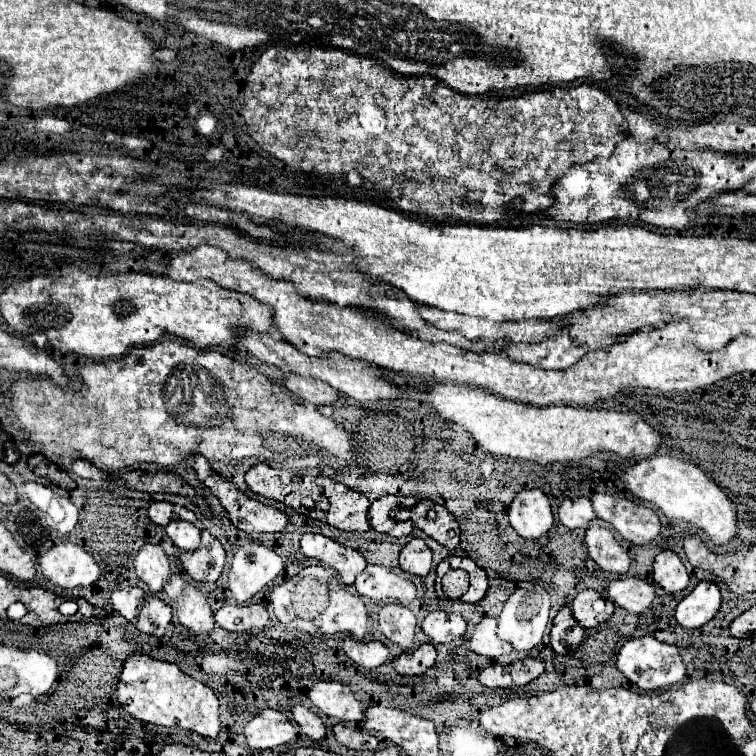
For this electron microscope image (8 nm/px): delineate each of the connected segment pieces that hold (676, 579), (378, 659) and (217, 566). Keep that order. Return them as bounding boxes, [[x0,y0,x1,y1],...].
[[653,550,689,592],[343,638,389,668],[179,530,225,582]]

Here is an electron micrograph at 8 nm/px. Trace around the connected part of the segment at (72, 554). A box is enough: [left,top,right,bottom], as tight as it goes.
[39,544,101,588]

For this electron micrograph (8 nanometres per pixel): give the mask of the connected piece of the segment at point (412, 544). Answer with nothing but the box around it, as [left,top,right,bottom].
[399,538,433,576]

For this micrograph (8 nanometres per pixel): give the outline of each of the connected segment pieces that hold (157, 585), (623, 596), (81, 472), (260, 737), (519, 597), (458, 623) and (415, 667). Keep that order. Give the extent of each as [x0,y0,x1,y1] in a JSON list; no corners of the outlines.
[[135,544,169,592],[607,576,655,612],[73,460,109,480],[245,710,297,750],[497,584,551,650],[423,612,467,644],[393,642,437,674]]

